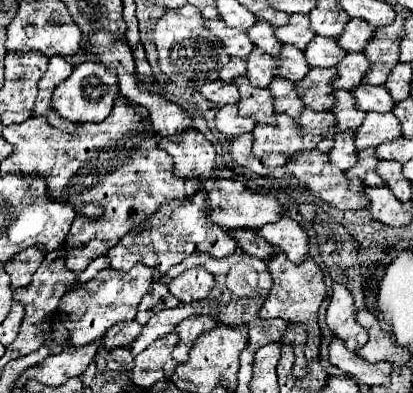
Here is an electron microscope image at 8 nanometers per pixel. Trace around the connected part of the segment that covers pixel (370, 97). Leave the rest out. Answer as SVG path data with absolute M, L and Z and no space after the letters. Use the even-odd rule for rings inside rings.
M361 85L359 89L353 91L355 95L355 103L359 109L363 111L377 111L377 113L389 113L395 107L395 101L391 99L389 91L381 87L373 87L373 85Z

